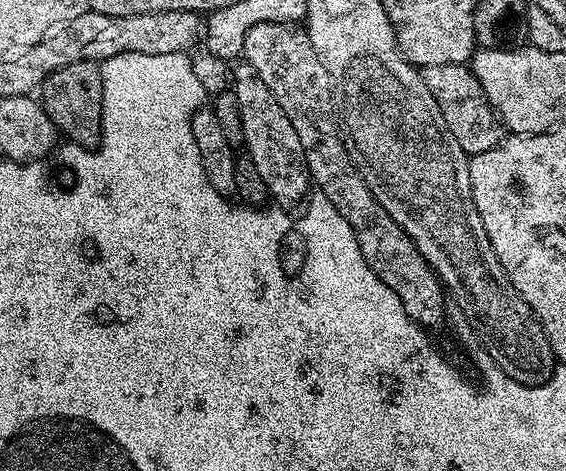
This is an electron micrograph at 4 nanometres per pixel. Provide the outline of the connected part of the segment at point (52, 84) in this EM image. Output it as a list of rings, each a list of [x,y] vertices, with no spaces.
[[[82,61],[78,64],[66,64],[66,68],[58,68],[38,91],[38,101],[43,106],[46,116],[56,125],[57,131],[64,134],[69,143],[80,148],[92,148],[100,140],[100,117],[102,116],[102,72],[100,66],[94,62]]]

